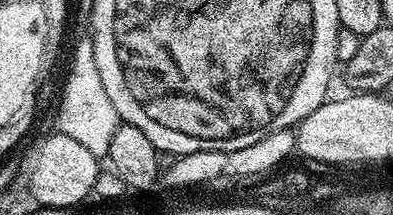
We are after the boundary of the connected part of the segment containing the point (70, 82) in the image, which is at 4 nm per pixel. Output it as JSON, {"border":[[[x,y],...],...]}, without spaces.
{"border":[[[84,37],[72,55],[72,68],[64,83],[64,96],[60,99],[60,112],[56,115],[56,123],[60,126],[57,127],[59,134],[74,137],[74,141],[80,142],[85,149],[90,149],[90,153],[104,157],[110,149],[112,135],[121,122],[120,114],[114,109],[114,101],[106,97],[102,77],[98,77],[91,38]]]}

